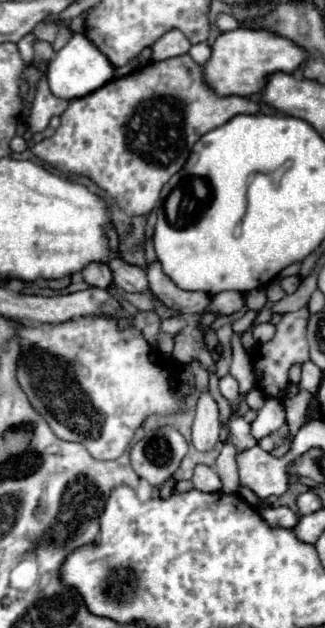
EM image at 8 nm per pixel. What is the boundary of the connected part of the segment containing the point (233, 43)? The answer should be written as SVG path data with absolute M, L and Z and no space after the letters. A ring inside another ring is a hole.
M236 28L224 32L212 44L210 60L202 66L204 82L216 90L220 96L250 96L264 88L266 76L274 72L294 72L304 62L304 50L298 48L288 38L276 36L268 30Z

